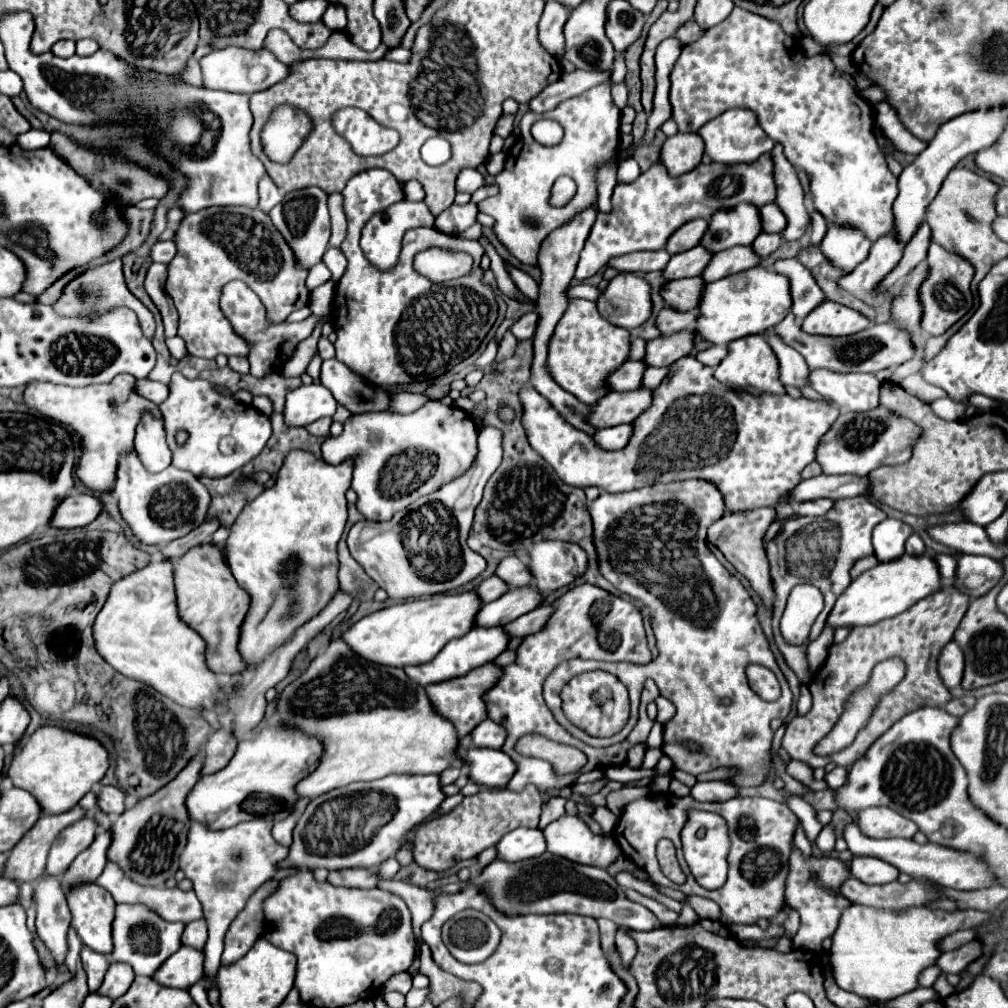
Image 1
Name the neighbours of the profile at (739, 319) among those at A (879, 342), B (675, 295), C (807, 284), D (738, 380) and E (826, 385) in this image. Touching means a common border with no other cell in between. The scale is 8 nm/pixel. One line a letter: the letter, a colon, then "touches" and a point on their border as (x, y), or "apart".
A: touches (781, 321)
B: touches (701, 297)
C: touches (790, 285)
D: touches (745, 336)
E: apart

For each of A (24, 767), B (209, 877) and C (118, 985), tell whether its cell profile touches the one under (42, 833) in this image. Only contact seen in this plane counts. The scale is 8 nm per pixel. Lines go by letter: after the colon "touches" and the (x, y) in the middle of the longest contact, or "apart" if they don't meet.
A: touches (60, 812)
B: apart
C: apart

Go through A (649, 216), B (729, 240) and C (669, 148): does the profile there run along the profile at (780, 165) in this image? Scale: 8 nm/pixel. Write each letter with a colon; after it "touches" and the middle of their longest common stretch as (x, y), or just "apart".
A: touches (773, 177)
B: apart
C: apart

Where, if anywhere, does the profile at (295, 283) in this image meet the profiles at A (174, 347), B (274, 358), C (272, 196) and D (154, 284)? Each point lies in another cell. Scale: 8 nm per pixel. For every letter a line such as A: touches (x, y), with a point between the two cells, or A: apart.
A: touches (185, 342)
B: touches (229, 320)
C: touches (262, 210)
D: touches (172, 299)

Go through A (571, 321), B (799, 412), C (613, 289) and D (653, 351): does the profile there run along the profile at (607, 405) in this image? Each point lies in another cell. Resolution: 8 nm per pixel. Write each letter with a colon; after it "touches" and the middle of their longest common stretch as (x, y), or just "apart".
A: touches (601, 399)
B: touches (647, 409)
C: apart
D: apart

